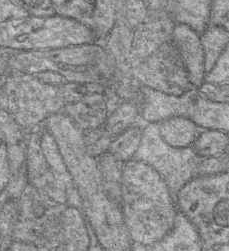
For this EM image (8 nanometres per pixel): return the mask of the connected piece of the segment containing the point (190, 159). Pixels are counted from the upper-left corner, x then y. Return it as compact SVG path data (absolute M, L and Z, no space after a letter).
M157 122L143 123L142 131L142 138L133 159L146 163L158 171L166 182L169 194L176 207L179 191L195 177L197 167L205 158L196 153L193 144L184 148L170 146L161 137L159 123Z

